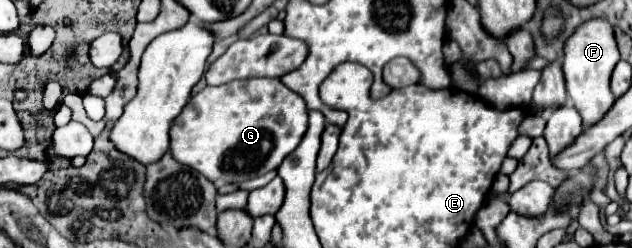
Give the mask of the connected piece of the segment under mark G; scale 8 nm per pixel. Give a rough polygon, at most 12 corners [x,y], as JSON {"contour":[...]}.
{"contour":[[280,78],[206,86],[170,152],[212,182],[278,168],[308,108]]}

